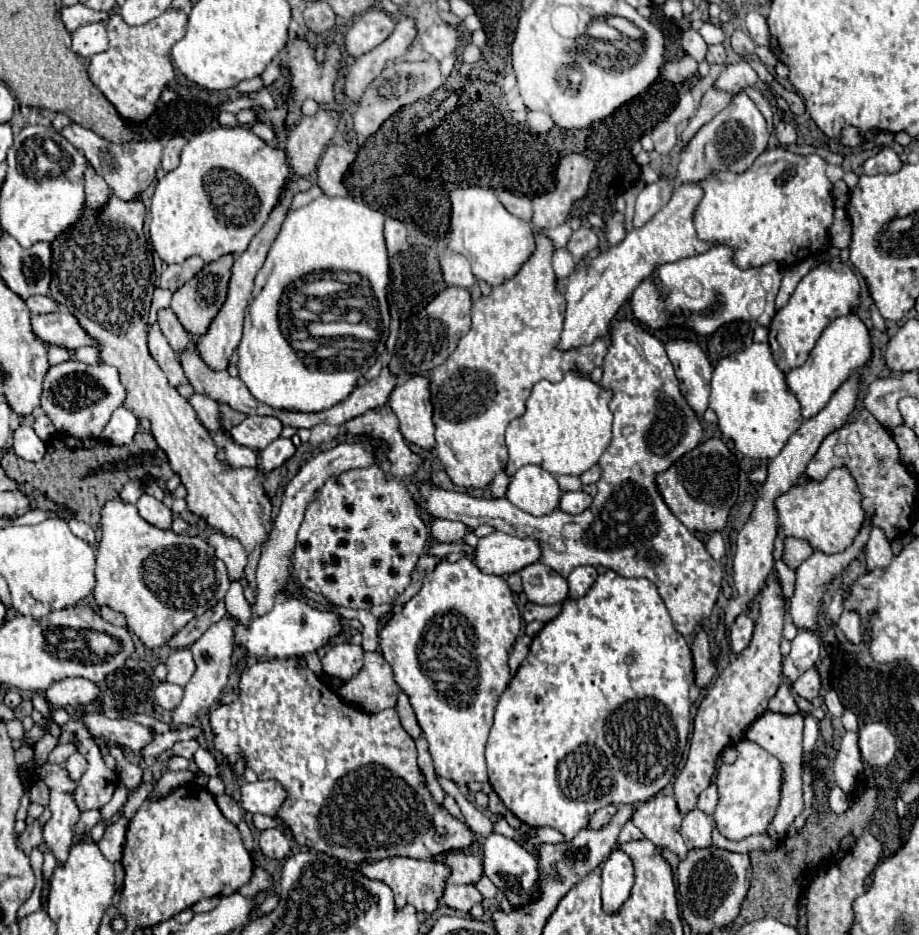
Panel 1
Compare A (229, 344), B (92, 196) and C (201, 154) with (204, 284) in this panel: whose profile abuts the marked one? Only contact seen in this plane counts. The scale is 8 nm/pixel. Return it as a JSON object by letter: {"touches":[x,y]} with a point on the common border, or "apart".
{"A":{"touches":[223,301]},"B":"apart","C":{"touches":[219,257]}}

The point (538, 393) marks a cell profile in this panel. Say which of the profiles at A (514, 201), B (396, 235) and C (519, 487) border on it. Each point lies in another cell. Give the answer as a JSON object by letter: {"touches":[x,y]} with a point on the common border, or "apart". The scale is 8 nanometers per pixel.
{"A":"apart","B":"apart","C":{"touches":[537,466]}}

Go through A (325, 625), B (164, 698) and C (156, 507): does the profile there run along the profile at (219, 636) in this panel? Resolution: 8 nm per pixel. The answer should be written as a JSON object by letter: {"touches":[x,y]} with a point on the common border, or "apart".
{"A":{"touches":[233,635]},"B":{"touches":[181,699]},"C":"apart"}

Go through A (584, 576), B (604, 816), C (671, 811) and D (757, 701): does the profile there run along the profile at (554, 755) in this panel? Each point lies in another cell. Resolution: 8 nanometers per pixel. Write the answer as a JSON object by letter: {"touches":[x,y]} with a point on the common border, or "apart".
{"A":{"touches":[585,593]},"B":{"touches":[597,809]},"C":{"touches":[648,798]},"D":{"touches":[686,749]}}

